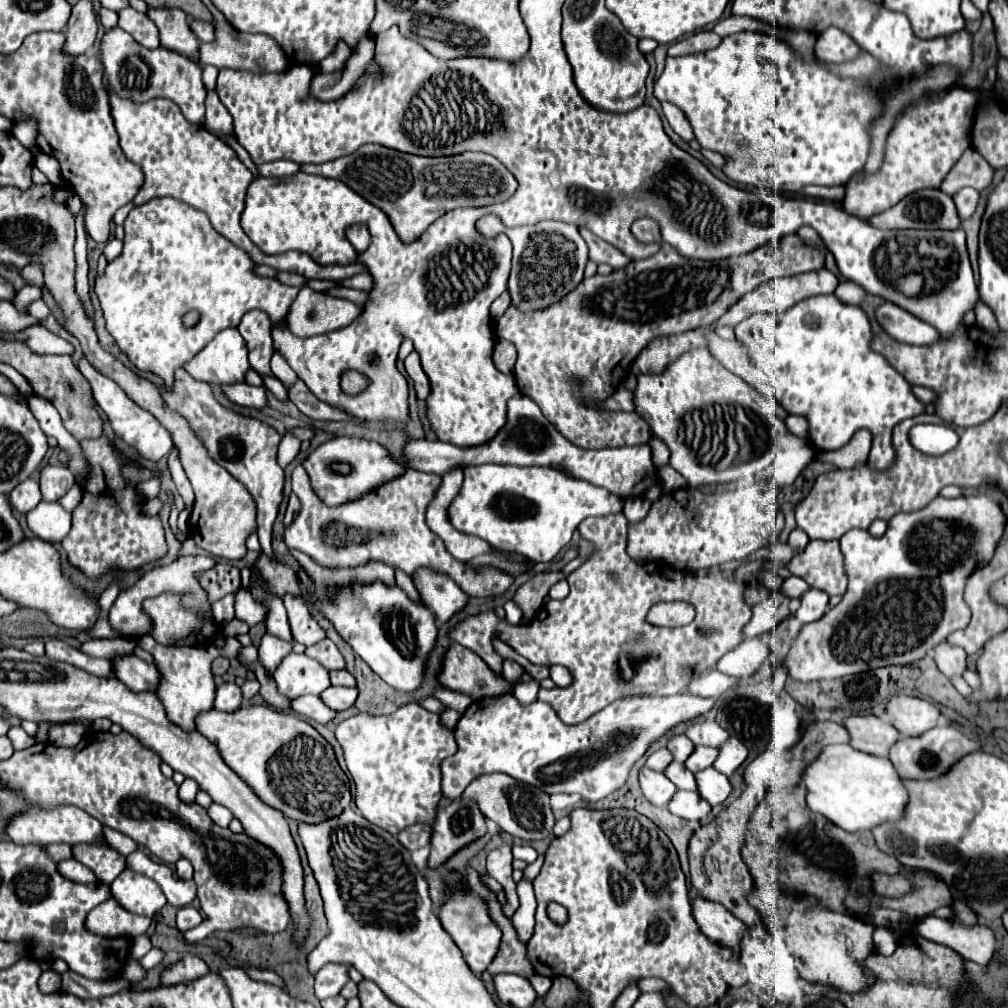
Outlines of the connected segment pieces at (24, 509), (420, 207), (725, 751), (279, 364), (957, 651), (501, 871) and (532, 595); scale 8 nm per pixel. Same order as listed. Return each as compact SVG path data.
M26 479L26 483L20 483L12 493L10 493L10 503L16 511L20 511L22 515L30 513L38 503L42 501L42 493L40 487L34 479Z
M366 143L352 155L344 155L322 165L310 165L306 167L306 173L334 177L346 183L366 201L380 207L406 243L418 239L418 235L422 235L446 211L456 207L484 207L502 203L518 189L516 177L510 175L498 159L484 153L420 157L382 147L378 143Z
M732 737L730 743L726 743L726 747L720 747L720 755L714 763L714 769L732 777L734 771L746 761L746 757L748 757L748 749L744 747L744 743L738 741L736 737Z
M276 351L272 355L271 361L270 361L270 367L272 370L272 373L288 387L290 383L294 383L296 381L296 377L294 377L294 371L292 371L291 367L287 363L286 359Z
M946 641L934 649L934 661L948 679L964 675L966 671L966 653L960 647L950 647Z
M508 845L490 851L486 871L504 887L508 899L504 905L504 915L510 917L518 909L518 895L516 895L516 883L512 879L512 853Z
M558 571L558 573L538 573L534 577L530 577L524 585L518 587L516 595L514 595L514 603L522 609L524 613L524 619L532 619L540 607L542 607L542 599L544 595L548 593L548 589L558 581L562 579L564 575Z

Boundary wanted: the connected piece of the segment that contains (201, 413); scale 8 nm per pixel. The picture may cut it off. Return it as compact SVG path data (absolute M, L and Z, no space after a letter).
M184 369L176 371L172 387L162 385L162 387L158 387L158 391L164 399L164 405L188 421L190 429L208 449L208 455L216 463L224 465L228 469L228 473L232 473L242 485L246 485L248 491L252 491L252 497L254 497L256 509L258 509L258 531L256 533L260 537L264 555L274 559L274 551L270 545L272 525L278 517L278 509L280 509L282 495L284 495L284 471L276 463L276 451L278 451L278 443L282 439L280 433L274 427L270 427L254 417L240 415L240 413L220 405L212 393L212 387L208 383L192 379Z

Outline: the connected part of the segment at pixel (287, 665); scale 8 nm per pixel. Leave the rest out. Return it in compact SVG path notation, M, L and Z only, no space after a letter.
M304 653L286 655L278 665L278 669L274 671L274 681L278 693L286 695L288 699L298 699L304 695L320 695L332 685L328 671L314 659L306 657Z

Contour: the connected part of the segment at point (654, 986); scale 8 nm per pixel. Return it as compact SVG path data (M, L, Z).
M640 979L638 981L638 989L642 991L642 993L646 993L646 991L660 991L660 989L668 989L668 985L664 983L664 981L660 981L660 979Z

